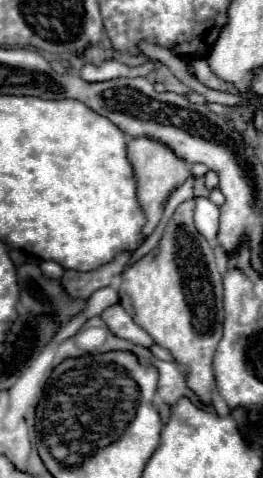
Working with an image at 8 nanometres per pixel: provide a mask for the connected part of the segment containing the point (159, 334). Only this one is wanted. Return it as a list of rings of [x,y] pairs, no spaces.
[[[194,199],[180,205],[174,213],[174,219],[168,223],[158,247],[150,255],[146,255],[144,259],[140,259],[136,265],[128,267],[122,273],[120,305],[126,309],[126,313],[130,313],[134,323],[138,323],[154,339],[156,345],[168,349],[170,355],[174,357],[174,361],[188,369],[186,371],[186,387],[204,405],[212,405],[212,389],[214,389],[212,359],[214,359],[216,347],[222,339],[222,319],[224,319],[222,275],[216,267],[214,251],[210,253],[208,241],[194,227],[194,221],[192,221],[194,205],[196,205]]]

